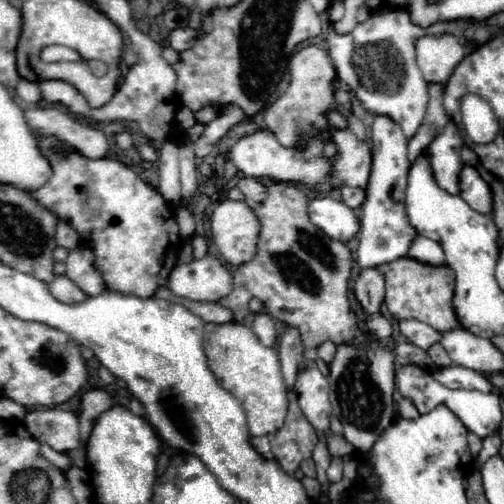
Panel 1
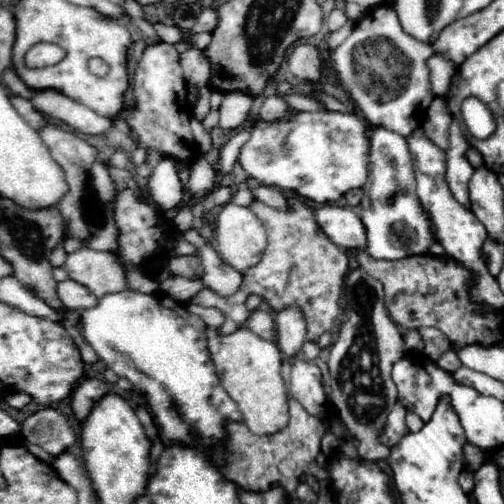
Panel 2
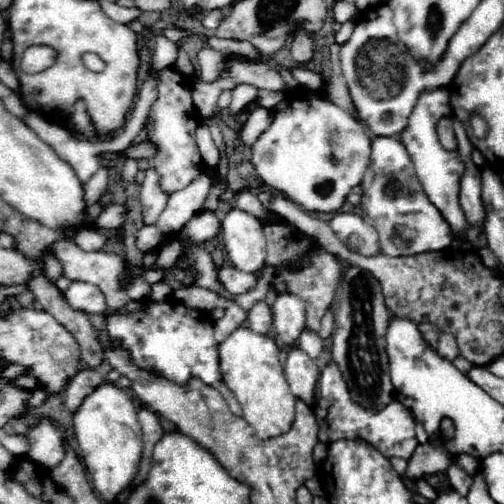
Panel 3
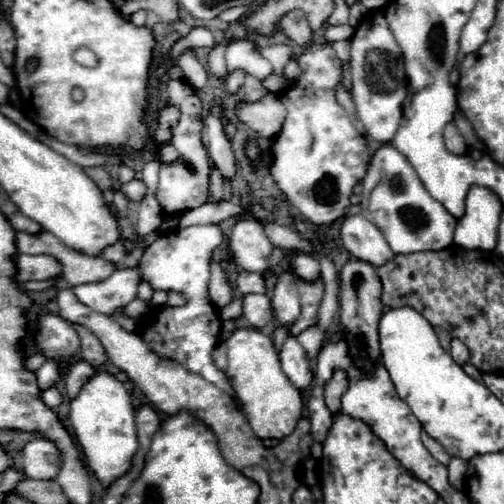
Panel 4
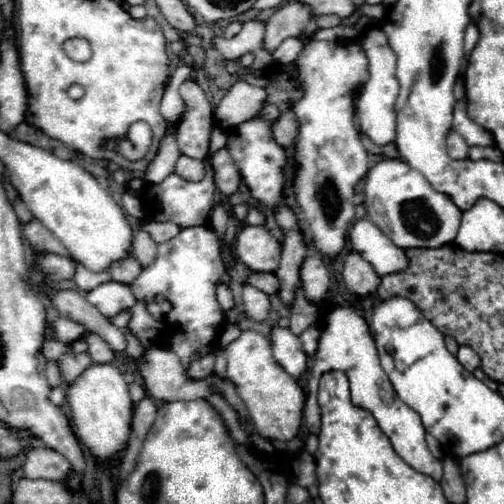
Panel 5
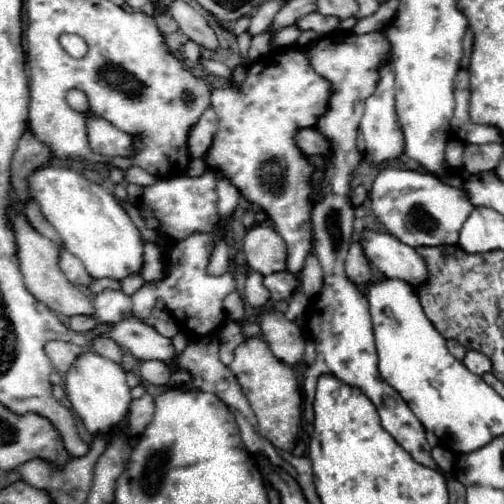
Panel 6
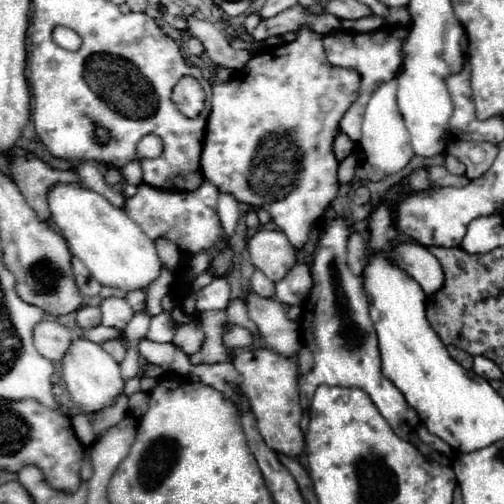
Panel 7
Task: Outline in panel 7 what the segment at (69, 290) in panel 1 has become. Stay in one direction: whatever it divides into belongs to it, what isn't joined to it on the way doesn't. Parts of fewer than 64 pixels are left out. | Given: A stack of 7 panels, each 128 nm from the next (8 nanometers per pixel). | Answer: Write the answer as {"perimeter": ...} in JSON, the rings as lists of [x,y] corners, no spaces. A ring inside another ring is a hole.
{"perimeter":[[[116,296],[104,298],[100,304],[100,310],[102,310],[102,324],[104,326],[114,326],[114,328],[124,330],[126,324],[130,322],[130,306],[124,298],[116,298]]]}

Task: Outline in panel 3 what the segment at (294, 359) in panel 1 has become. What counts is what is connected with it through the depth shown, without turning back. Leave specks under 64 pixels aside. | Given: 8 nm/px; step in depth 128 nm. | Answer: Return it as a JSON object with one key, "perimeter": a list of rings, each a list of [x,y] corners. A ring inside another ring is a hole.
{"perimeter":[[[278,294],[274,306],[274,330],[284,346],[294,346],[300,338],[302,330],[306,328],[306,316],[304,316],[304,302],[294,294]]]}

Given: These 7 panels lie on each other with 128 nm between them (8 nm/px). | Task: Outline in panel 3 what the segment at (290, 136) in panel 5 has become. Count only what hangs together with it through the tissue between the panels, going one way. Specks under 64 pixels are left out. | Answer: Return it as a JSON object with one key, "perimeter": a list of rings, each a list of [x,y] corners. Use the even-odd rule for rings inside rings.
{"perimeter":[[[256,108],[250,112],[246,124],[242,126],[240,132],[240,142],[242,146],[252,146],[256,142],[256,138],[270,126],[272,122],[272,112],[266,108]]]}

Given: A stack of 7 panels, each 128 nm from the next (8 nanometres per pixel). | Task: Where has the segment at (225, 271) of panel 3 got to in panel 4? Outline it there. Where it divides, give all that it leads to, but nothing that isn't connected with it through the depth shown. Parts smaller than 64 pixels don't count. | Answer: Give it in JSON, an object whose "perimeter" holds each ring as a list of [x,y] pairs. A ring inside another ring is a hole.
{"perimeter":[[[240,272],[238,278],[236,278],[236,286],[244,296],[266,290],[264,288],[264,276],[262,274],[254,274],[254,272]]]}

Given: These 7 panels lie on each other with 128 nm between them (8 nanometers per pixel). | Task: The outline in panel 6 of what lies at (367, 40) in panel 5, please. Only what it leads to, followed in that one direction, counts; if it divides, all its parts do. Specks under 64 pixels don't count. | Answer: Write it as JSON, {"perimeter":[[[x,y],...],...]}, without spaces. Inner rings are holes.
{"perimeter":[[[384,62],[380,66],[380,82],[376,84],[376,90],[372,96],[366,98],[366,110],[360,122],[360,130],[366,142],[366,158],[374,164],[380,162],[390,162],[394,158],[398,158],[402,154],[404,148],[404,136],[396,118],[396,110],[394,110],[394,72],[390,62]]]}

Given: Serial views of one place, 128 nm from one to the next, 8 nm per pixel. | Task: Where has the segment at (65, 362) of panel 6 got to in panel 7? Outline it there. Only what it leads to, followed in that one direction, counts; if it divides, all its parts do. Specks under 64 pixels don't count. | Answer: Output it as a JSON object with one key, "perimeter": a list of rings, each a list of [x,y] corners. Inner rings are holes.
{"perimeter":[[[44,320],[34,328],[34,344],[44,358],[62,362],[72,344],[72,330],[54,320]]]}

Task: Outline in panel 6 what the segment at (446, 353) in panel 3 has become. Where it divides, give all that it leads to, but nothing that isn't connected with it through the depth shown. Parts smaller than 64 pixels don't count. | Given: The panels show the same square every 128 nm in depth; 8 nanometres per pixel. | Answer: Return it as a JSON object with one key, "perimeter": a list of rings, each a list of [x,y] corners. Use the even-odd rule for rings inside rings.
{"perimeter":[[[468,350],[462,362],[470,372],[474,372],[478,376],[482,376],[484,372],[490,372],[490,368],[492,368],[492,362],[482,352],[476,352],[476,350]]]}

